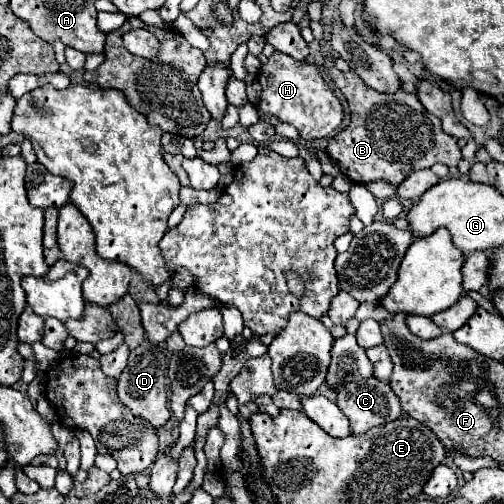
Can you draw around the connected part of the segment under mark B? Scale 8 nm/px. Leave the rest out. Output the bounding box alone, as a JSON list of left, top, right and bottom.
[322,53,462,187]

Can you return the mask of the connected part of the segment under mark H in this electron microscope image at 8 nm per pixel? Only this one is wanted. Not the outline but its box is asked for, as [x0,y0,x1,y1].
[258,51,344,141]

